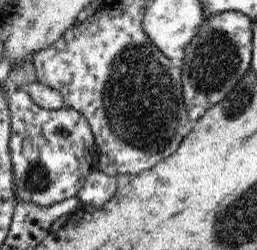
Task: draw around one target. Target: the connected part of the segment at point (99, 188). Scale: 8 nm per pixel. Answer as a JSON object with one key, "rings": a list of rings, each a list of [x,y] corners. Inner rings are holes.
{"rings":[[[97,168],[87,176],[83,188],[77,194],[77,199],[83,204],[87,203],[101,208],[107,200],[112,200],[116,188],[116,176],[109,176]]]}

